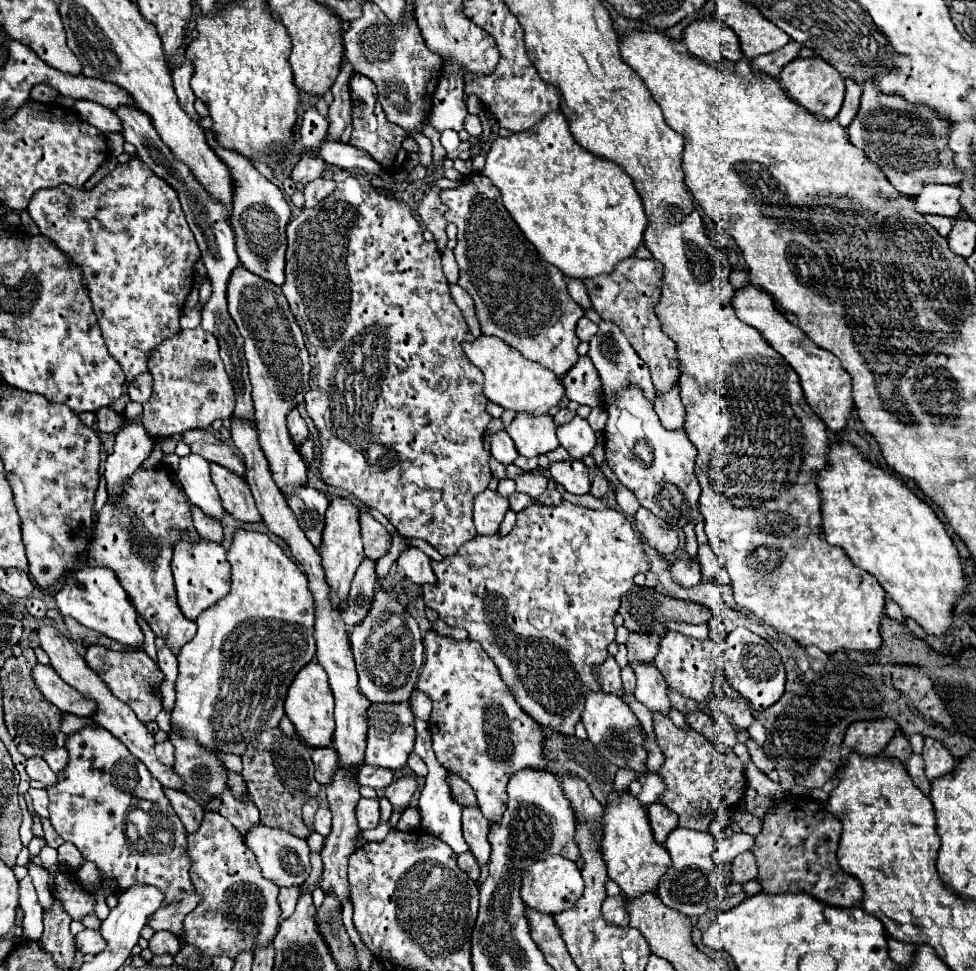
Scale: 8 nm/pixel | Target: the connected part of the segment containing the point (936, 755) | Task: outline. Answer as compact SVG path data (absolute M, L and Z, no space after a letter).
M930 737L924 739L922 757L924 757L926 777L928 777L930 781L936 779L936 777L940 777L940 775L950 773L950 771L956 767L954 757L948 753L948 749L944 747L944 743L940 743L940 741L936 741L936 739L930 739Z

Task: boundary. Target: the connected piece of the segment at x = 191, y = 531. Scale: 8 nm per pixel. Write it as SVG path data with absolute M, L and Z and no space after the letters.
M140 467L128 481L128 489L120 493L120 501L108 499L102 511L98 513L98 523L94 529L94 537L90 541L90 549L86 555L86 561L90 567L106 567L112 569L114 575L118 577L120 585L128 591L130 601L134 603L138 615L150 625L156 637L162 637L166 641L166 647L176 655L180 653L182 645L188 643L196 635L196 623L188 621L176 603L176 589L174 589L174 577L170 571L170 561L172 561L172 549L178 541L188 539L188 541L198 541L196 527L192 523L192 511L190 503L184 497L184 493L178 489L178 485L172 479L172 471L168 467L158 467L158 469L144 469Z

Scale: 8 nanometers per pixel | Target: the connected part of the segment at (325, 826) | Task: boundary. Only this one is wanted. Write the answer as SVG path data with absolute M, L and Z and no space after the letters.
M318 809L314 815L314 831L320 833L322 837L326 837L332 829L332 813L330 809Z

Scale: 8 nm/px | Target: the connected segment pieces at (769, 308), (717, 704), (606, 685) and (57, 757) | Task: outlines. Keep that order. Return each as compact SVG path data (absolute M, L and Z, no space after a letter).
M744 285L742 289L738 289L732 297L732 307L738 315L740 321L748 323L750 327L758 329L764 339L792 365L792 369L798 373L800 377L800 385L804 389L804 395L812 407L812 411L826 423L826 427L834 433L840 433L850 417L852 411L852 379L846 373L846 369L840 365L840 361L820 349L814 341L808 341L808 335L804 331L800 331L796 325L792 325L776 307L772 297L768 297L768 293L764 293L762 289L756 289L754 285Z
M714 695L710 701L710 709L722 711L730 719L730 723L736 725L738 729L748 729L750 723L754 721L754 713L744 697L728 697L728 695L716 697Z
M608 657L600 669L596 669L596 677L602 685L602 691L604 693L614 693L614 695L620 695L620 689L622 689L622 681L620 681L620 667L616 663L614 657Z
M54 747L54 749L50 749L42 759L50 765L50 769L52 769L54 773L58 773L58 771L62 771L62 769L66 767L66 763L68 763L68 753L66 753L64 747Z

